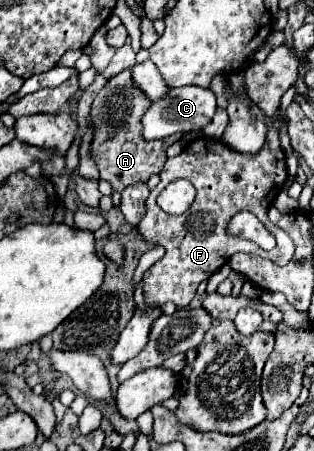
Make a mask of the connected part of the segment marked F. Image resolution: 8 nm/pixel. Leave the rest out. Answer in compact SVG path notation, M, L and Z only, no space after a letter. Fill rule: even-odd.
M268 128L266 144L252 158L236 150L230 150L228 146L222 144L222 140L200 136L192 140L176 158L166 160L164 170L160 172L160 184L150 192L146 216L138 224L138 230L146 240L152 240L166 248L166 256L146 272L146 280L144 280L146 302L152 302L152 304L174 302L180 308L188 306L196 296L198 284L202 280L208 280L236 252L256 254L260 258L272 260L278 266L288 264L294 256L294 242L284 230L280 230L268 220L268 208L272 206L276 194L284 188L286 180L288 180L286 160L278 144L278 132L274 128ZM178 178L186 178L188 182L192 182L192 186L196 188L196 200L184 214L172 216L172 214L166 214L156 204L156 198L166 188L166 184ZM242 210L256 214L260 222L276 236L274 250L266 252L266 250L260 250L256 244L250 244L242 238L226 234L228 220Z

